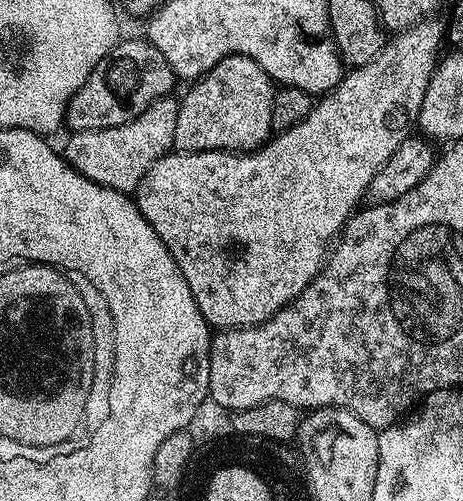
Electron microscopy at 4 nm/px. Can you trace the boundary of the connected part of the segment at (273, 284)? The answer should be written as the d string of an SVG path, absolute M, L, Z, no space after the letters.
M437 19L417 21L411 28L400 30L396 35L390 36L386 40L385 46L379 51L379 55L375 59L371 59L371 63L363 63L350 68L342 76L338 85L314 104L307 119L303 119L285 133L276 134L272 139L266 141L260 149L254 149L240 155L226 153L220 149L212 149L202 153L170 151L149 168L147 175L143 175L143 179L135 190L135 200L139 211L143 215L143 219L147 219L147 223L151 223L155 235L159 235L159 239L163 239L163 243L167 247L167 251L171 251L175 263L179 263L179 271L183 271L183 279L187 279L187 287L191 287L191 295L195 295L195 303L199 303L199 311L203 311L203 319L209 326L220 331L261 325L267 319L274 317L281 309L288 307L317 278L317 274L321 272L321 266L326 260L331 242L344 229L362 202L364 193L369 189L371 179L375 179L379 167L383 167L383 163L387 163L387 159L391 159L391 155L395 155L395 151L399 151L399 147L410 132L409 124L412 126L416 122L419 111L423 107L423 95L427 95L427 83L431 83L431 75L437 70L439 58L443 53L441 44L446 44L446 41L446 30L444 28L441 30Z

